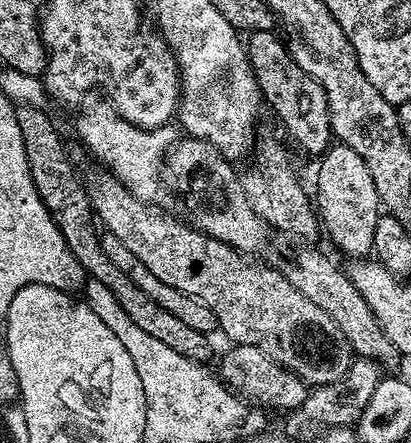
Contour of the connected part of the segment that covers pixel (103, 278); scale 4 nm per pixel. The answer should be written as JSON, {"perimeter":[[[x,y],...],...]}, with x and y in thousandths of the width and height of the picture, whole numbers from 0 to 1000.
{"perimeter":[[[44,235],[39,251],[46,305],[56,305],[56,341],[66,350],[75,404],[95,431],[95,449],[105,449],[124,494],[134,494],[134,512],[144,512],[153,540],[163,540],[163,558],[173,558],[182,585],[192,585],[209,628],[229,625],[241,630],[241,639],[253,639],[270,666],[280,666],[290,693],[299,693],[299,702],[309,702],[309,711],[328,720],[328,731],[345,747],[358,747],[358,756],[389,765],[401,781],[416,783],[416,792],[436,792],[436,801],[455,810],[509,819],[518,806],[511,754],[474,747],[474,738],[443,729],[428,711],[416,711],[416,702],[387,693],[387,684],[377,684],[377,675],[367,675],[358,657],[348,657],[309,621],[299,621],[299,612],[290,612],[290,603],[280,603],[280,594],[270,594],[270,585],[260,585],[260,576],[246,564],[241,508],[226,488],[226,470],[207,438],[207,422],[197,415],[190,384],[178,384],[185,379],[180,366],[168,361],[163,325],[148,312],[146,296],[129,284],[127,269],[80,237]]]}

